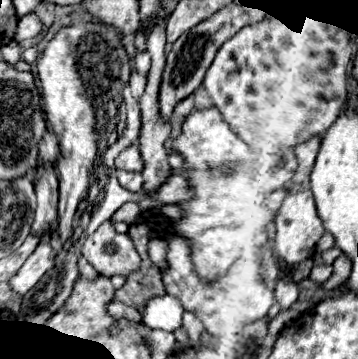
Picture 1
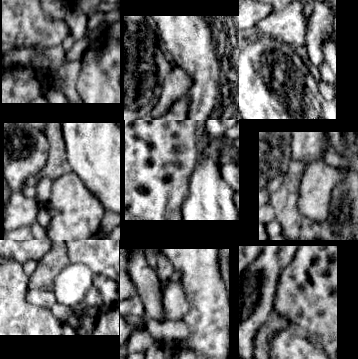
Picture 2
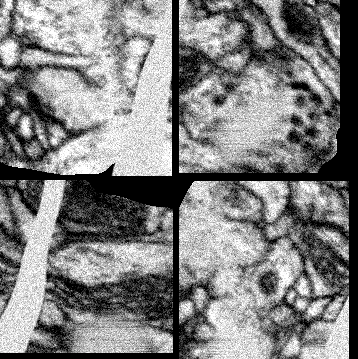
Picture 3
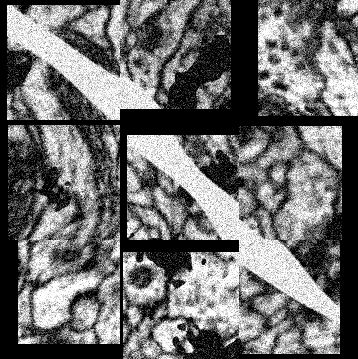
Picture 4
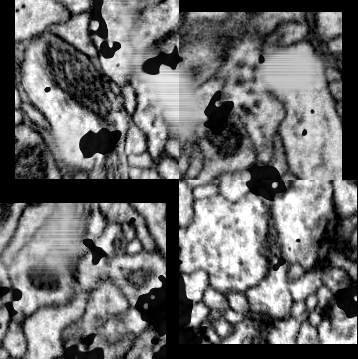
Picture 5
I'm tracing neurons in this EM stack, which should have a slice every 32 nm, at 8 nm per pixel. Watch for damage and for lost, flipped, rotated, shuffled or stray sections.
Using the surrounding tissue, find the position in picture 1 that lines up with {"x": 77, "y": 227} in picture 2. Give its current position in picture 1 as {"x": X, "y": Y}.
{"x": 297, "y": 240}

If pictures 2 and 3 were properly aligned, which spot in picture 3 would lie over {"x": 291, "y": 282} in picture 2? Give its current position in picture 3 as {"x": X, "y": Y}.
{"x": 297, "y": 67}

